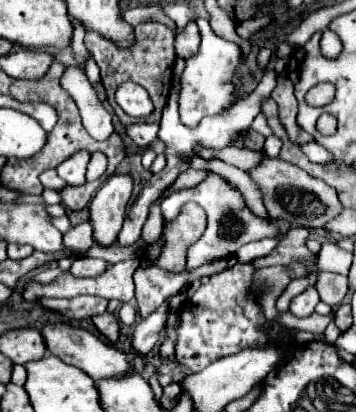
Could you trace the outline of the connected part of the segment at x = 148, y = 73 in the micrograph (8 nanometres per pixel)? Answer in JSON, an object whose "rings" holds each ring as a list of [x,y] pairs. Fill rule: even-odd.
{"rings":[[[147,22],[147,24],[139,24],[139,26],[135,28],[135,34],[137,34],[137,38],[139,38],[141,44],[143,44],[143,42],[147,44],[145,48],[135,46],[131,52],[119,52],[113,44],[107,44],[107,40],[103,40],[101,36],[95,36],[93,32],[87,32],[85,44],[89,46],[89,52],[93,54],[97,66],[101,68],[101,78],[103,78],[103,86],[105,86],[105,92],[107,92],[107,100],[109,100],[109,104],[113,106],[113,110],[115,110],[115,114],[119,116],[119,120],[121,120],[121,122],[125,120],[125,124],[137,122],[135,118],[123,114],[121,108],[117,106],[115,98],[113,98],[115,88],[117,88],[121,82],[131,80],[131,82],[143,86],[143,88],[149,92],[149,96],[151,96],[151,100],[153,100],[153,104],[155,104],[155,112],[147,118],[147,122],[159,122],[159,120],[161,120],[161,112],[163,112],[163,108],[165,108],[165,104],[167,104],[169,92],[171,92],[171,88],[173,88],[173,84],[171,84],[171,82],[173,82],[173,64],[175,64],[175,56],[177,56],[177,54],[175,54],[173,40],[175,40],[177,30],[173,30],[173,28],[165,26],[165,24]],[[167,70],[169,70],[169,88],[167,88]]]}

